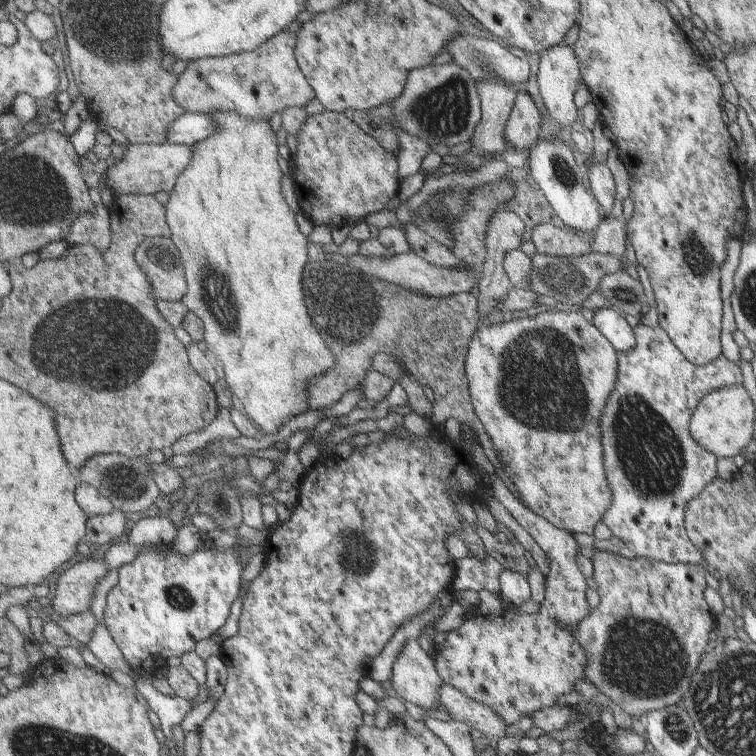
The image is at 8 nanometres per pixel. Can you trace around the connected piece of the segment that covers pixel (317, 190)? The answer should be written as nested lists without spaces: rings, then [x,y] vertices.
[[[323,111],[308,116],[297,130],[297,148],[291,155],[294,171],[289,177],[299,212],[310,223],[329,230],[342,227],[365,214],[385,208],[397,195],[397,162],[371,136],[367,136],[342,113]]]

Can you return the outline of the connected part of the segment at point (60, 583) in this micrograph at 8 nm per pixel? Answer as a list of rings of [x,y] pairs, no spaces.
[[[93,556],[74,564],[57,577],[51,607],[57,616],[71,618],[83,614],[91,608],[97,594],[97,584],[109,574],[109,564],[105,558]]]

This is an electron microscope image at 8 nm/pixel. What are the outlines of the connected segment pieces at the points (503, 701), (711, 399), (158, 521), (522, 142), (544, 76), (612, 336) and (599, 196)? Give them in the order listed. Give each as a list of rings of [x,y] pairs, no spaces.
[[[495,473],[487,476],[492,487],[492,497],[503,505],[511,518],[535,541],[547,557],[549,570],[544,577],[545,597],[540,602],[537,613],[525,614],[505,605],[495,609],[495,596],[487,590],[479,590],[479,605],[470,611],[467,620],[463,620],[459,628],[443,634],[437,650],[433,647],[429,654],[444,684],[449,684],[467,699],[488,707],[505,725],[515,725],[522,717],[530,717],[542,709],[555,707],[559,698],[575,691],[575,682],[583,679],[587,660],[581,646],[571,636],[569,628],[575,628],[575,624],[590,613],[589,606],[585,602],[585,578],[576,566],[579,548],[573,536],[566,531],[558,530],[553,524],[526,510],[509,493]]]
[[[721,387],[708,393],[698,407],[694,410],[689,421],[689,432],[693,440],[702,447],[702,450],[709,451],[716,459],[732,458],[737,456],[751,439],[751,432],[754,432],[753,425],[753,404],[749,396],[741,387]]]
[[[143,512],[135,517],[131,531],[126,541],[129,545],[141,547],[148,543],[153,545],[171,545],[177,529],[174,527],[168,515]]]
[[[518,88],[503,132],[505,142],[513,146],[511,152],[523,152],[533,146],[537,142],[537,132],[541,122],[537,106],[529,98],[529,94],[523,88]]]
[[[560,43],[544,53],[540,53],[539,68],[537,68],[537,85],[543,100],[543,105],[551,118],[555,118],[561,124],[573,124],[575,120],[575,106],[573,106],[573,92],[582,78],[578,66],[578,58],[574,54],[574,48],[569,44]]]
[[[608,305],[595,310],[592,323],[609,340],[614,350],[626,352],[634,346],[632,328],[629,327],[622,314]]]
[[[595,164],[590,167],[589,174],[585,176],[586,184],[591,187],[591,195],[595,198],[604,216],[611,215],[613,196],[615,196],[615,182],[605,164]]]

